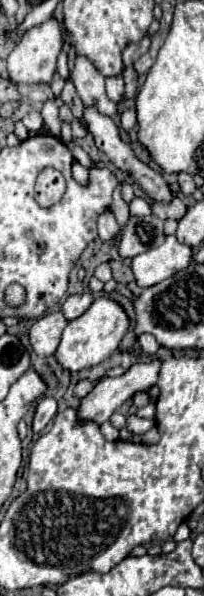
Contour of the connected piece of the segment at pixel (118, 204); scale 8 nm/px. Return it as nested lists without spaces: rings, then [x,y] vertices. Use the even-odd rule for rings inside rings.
[[[121,185],[113,191],[113,203],[109,205],[109,211],[115,215],[117,223],[125,227],[125,223],[129,221],[129,205],[121,199]]]

